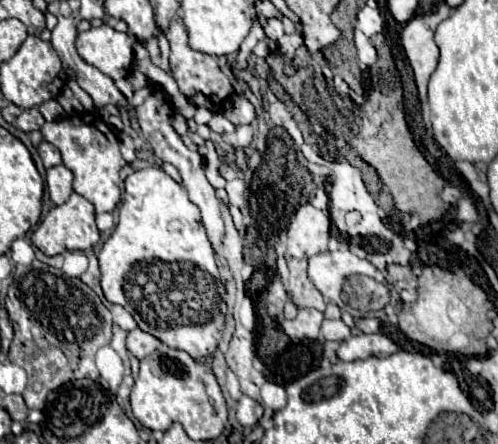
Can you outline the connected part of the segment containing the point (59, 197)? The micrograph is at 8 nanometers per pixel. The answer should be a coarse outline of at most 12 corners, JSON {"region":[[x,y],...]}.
{"region":[[63,164],[49,168],[47,190],[55,204],[73,192],[71,170]]}

